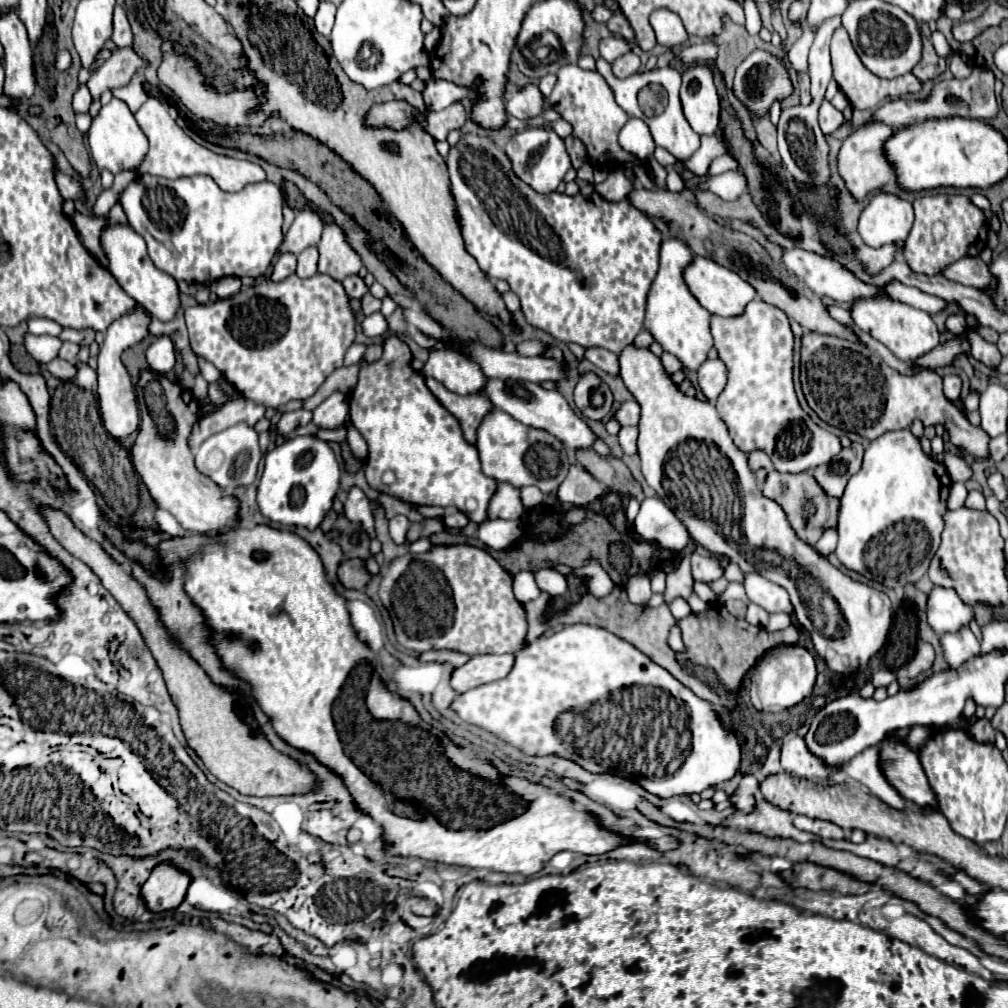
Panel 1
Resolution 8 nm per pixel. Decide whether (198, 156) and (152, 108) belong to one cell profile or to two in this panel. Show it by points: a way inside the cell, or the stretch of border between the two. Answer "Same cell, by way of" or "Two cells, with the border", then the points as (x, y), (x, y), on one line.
Same cell, by way of (171, 134)

